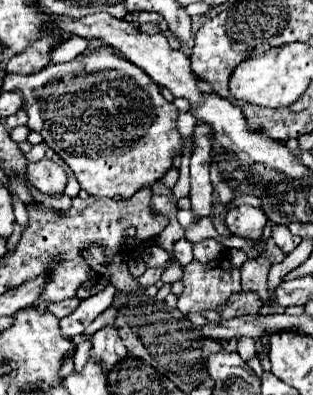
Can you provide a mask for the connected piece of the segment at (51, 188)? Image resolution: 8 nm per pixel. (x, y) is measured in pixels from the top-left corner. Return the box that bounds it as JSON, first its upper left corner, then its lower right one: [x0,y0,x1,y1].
[26,160,68,196]

